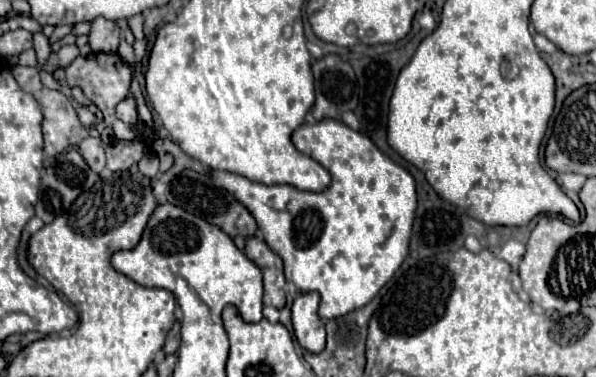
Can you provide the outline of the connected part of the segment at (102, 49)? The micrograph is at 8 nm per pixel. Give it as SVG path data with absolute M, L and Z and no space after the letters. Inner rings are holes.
M97 17L91 23L89 31L89 47L93 53L117 53L119 47L119 27L115 21Z

